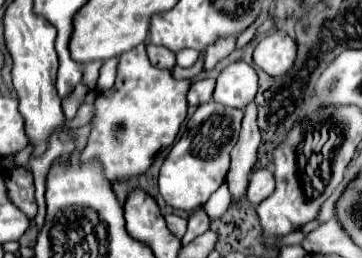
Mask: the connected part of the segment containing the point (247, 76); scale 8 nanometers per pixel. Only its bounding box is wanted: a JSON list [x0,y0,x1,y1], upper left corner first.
[213,61,257,109]

